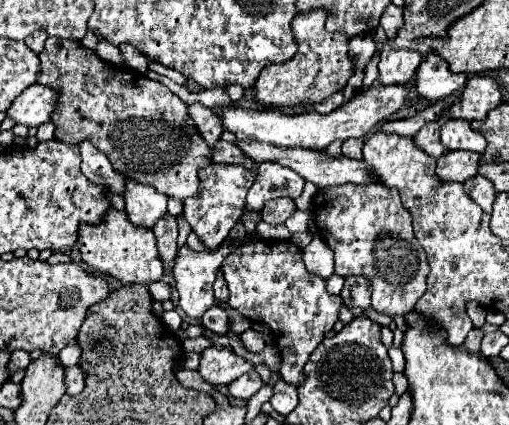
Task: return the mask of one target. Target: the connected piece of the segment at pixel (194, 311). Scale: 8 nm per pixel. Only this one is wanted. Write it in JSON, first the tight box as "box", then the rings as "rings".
{"box":[174,239,244,319],"rings":[[[242,239],[240,241],[224,241],[218,251],[214,253],[196,253],[196,251],[190,251],[188,247],[182,247],[178,251],[178,257],[174,261],[174,281],[176,281],[176,291],[180,295],[180,307],[182,311],[192,317],[192,319],[202,319],[202,315],[214,305],[214,291],[212,291],[212,285],[214,285],[214,279],[216,279],[216,269],[222,265],[224,257],[228,253],[232,253],[234,249],[238,249],[238,245],[244,243]]]}

